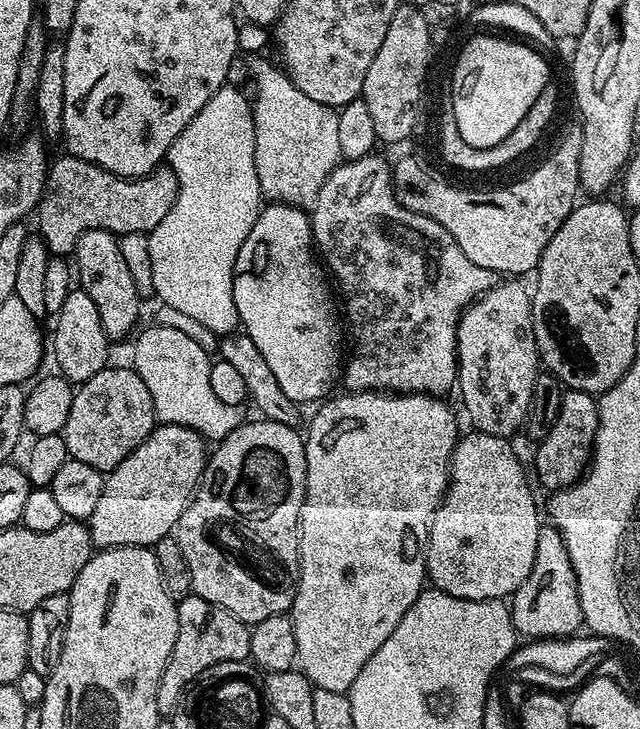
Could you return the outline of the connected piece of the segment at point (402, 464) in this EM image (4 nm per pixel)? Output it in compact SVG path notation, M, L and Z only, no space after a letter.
M348 390L345 396L333 395L319 405L308 424L304 436L306 454L306 486L300 511L300 581L296 584L296 597L290 609L294 622L294 639L297 642L296 659L299 671L316 688L347 693L354 678L358 678L362 666L374 658L374 650L394 634L402 614L414 606L418 594L426 587L426 549L428 547L428 526L432 523L436 508L448 488L448 468L452 465L452 452L456 448L456 416L447 404L447 399L429 396L422 392L393 394L387 390Z

